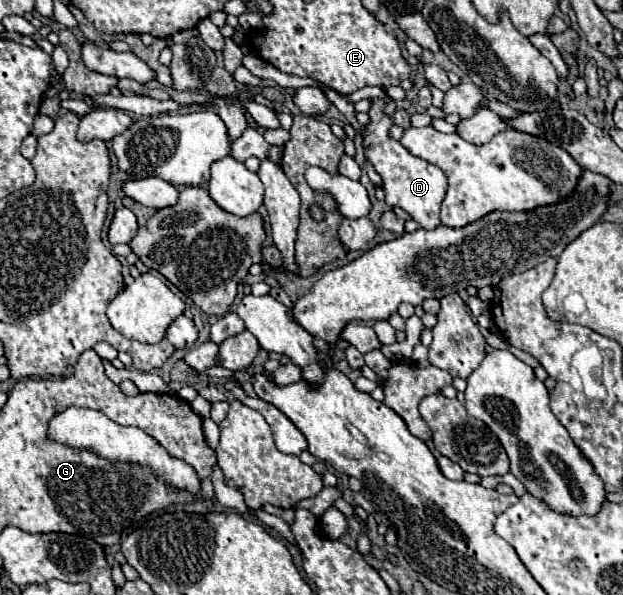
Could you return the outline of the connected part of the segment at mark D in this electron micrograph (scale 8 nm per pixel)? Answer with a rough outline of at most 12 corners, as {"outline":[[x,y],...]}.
{"outline":[[374,99],[366,159],[384,201],[420,227],[440,225],[448,189],[436,165],[388,137],[386,103]]}

